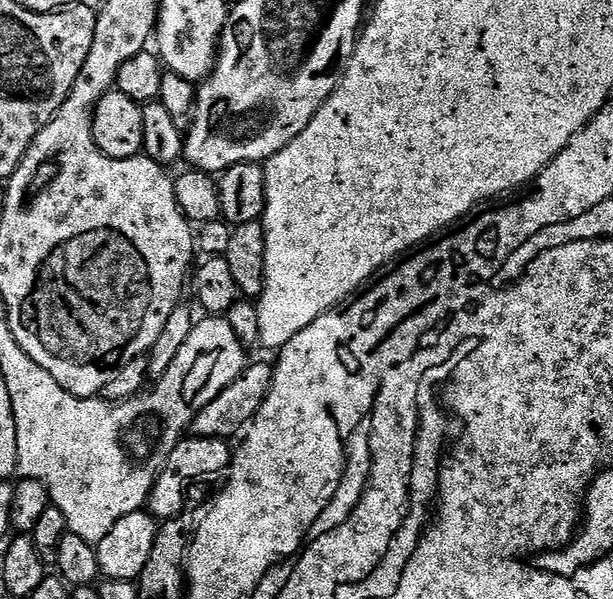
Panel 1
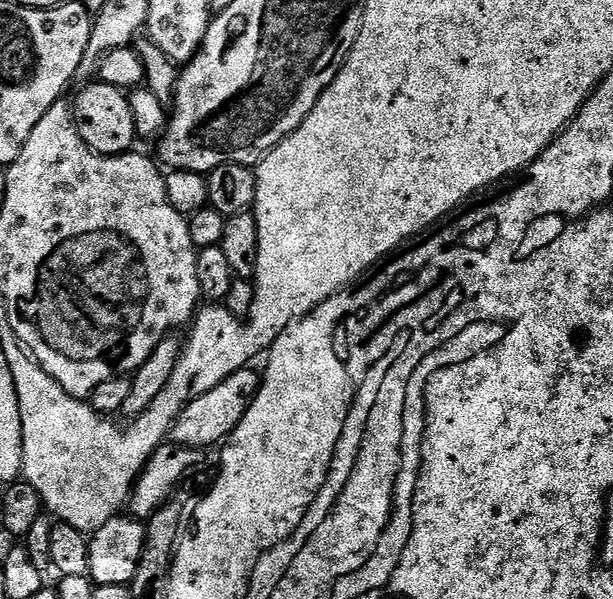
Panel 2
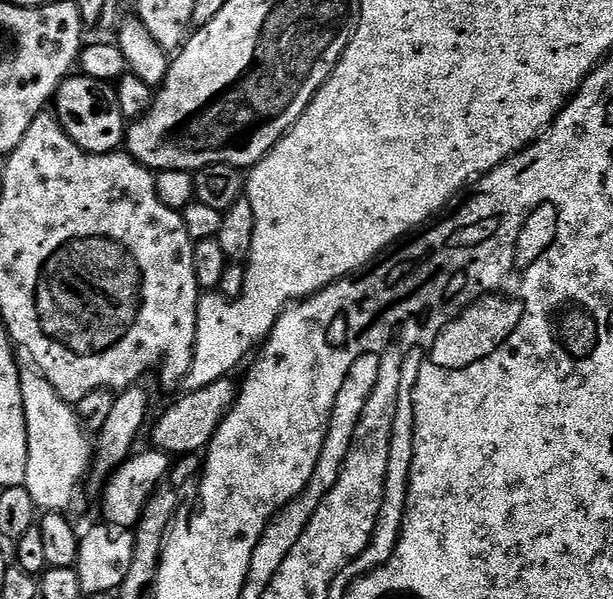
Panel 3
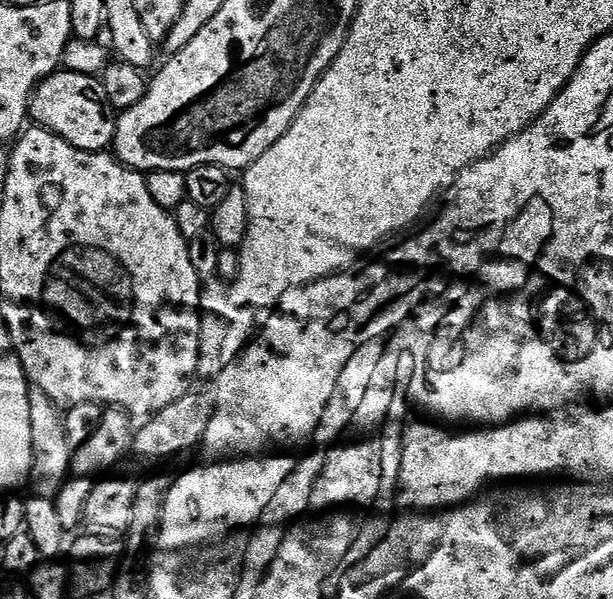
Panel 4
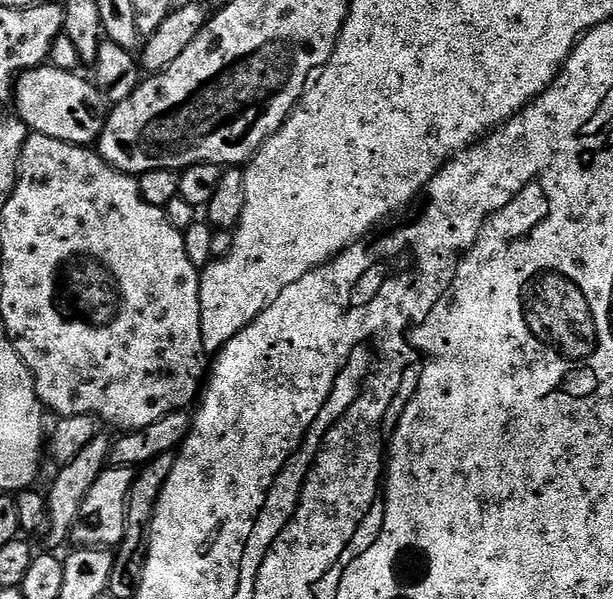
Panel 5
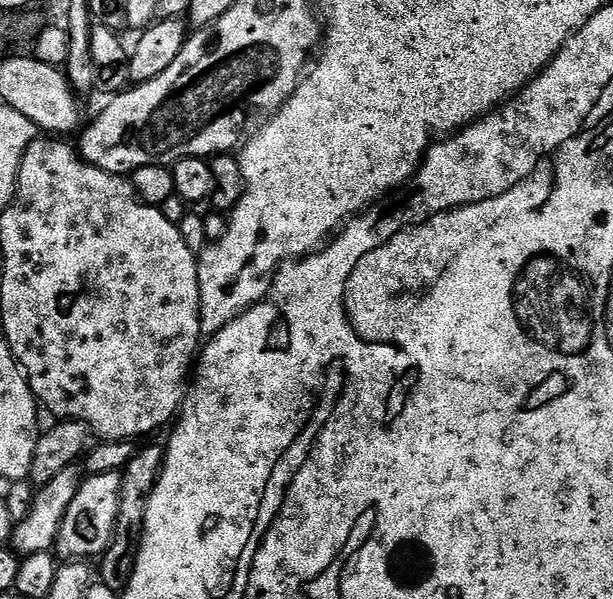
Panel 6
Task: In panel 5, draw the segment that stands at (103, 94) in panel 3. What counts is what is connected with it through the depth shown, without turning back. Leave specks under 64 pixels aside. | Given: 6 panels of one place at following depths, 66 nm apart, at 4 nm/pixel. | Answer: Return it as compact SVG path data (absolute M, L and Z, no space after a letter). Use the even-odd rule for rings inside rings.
M48 62L21 72L14 85L15 115L35 135L58 138L58 142L95 145L104 129L106 101L95 83L80 75L79 71L53 68Z

